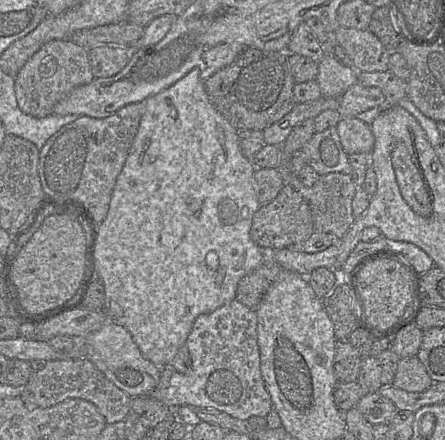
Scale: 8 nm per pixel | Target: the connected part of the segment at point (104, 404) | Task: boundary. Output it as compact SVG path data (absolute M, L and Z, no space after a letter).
M87 358L47 361L42 369L32 373L20 397L26 405L41 408L52 407L67 399L85 399L98 408L106 424L124 421L131 412L131 397L107 379Z

